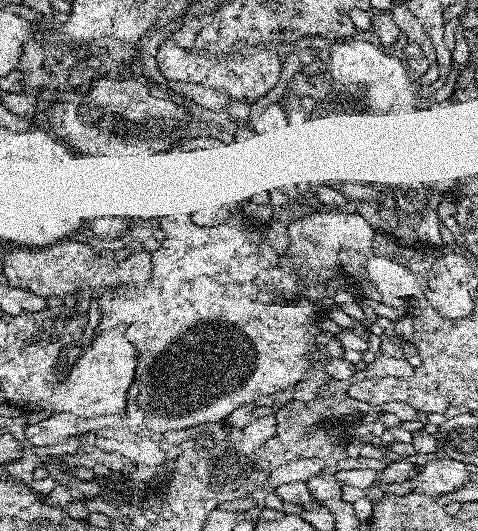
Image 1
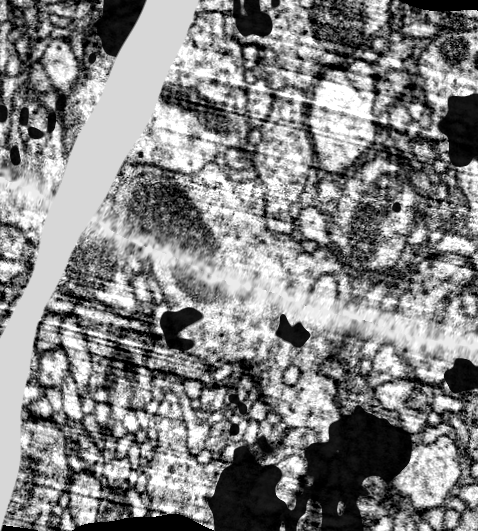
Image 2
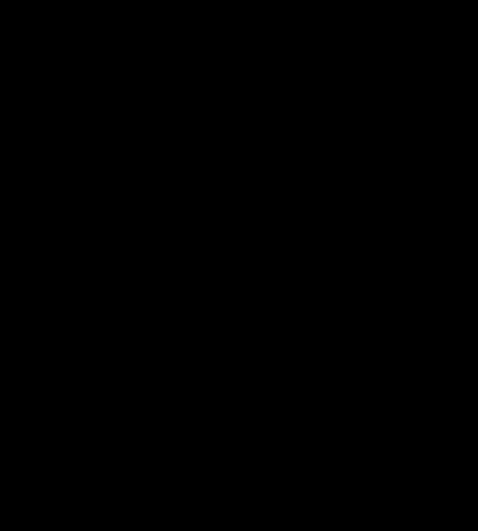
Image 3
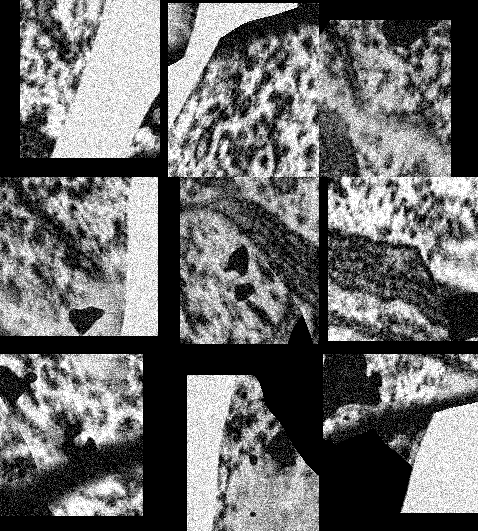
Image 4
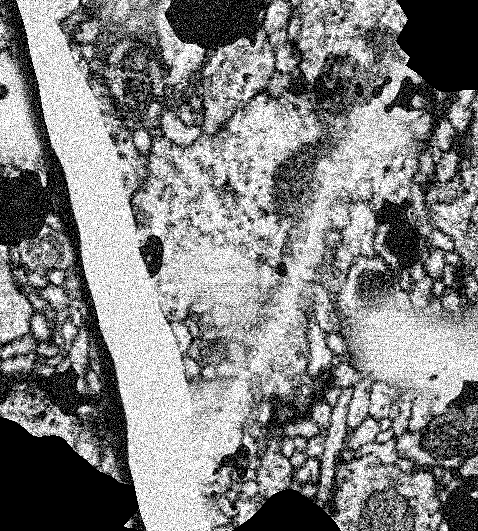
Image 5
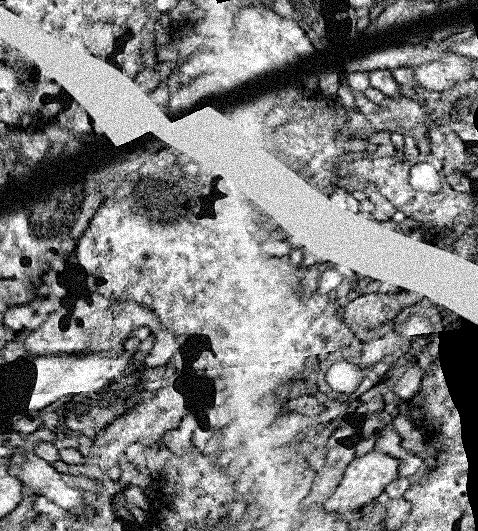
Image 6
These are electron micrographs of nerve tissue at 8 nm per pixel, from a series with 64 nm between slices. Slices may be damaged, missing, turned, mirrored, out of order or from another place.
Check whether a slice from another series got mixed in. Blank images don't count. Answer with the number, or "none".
4

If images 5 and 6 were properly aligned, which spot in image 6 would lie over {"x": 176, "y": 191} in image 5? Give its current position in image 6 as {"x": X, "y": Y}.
{"x": 222, "y": 332}

